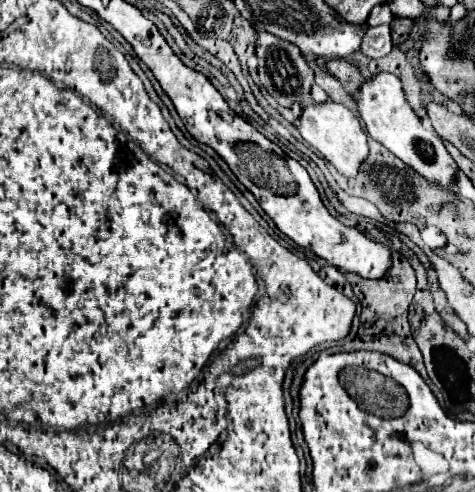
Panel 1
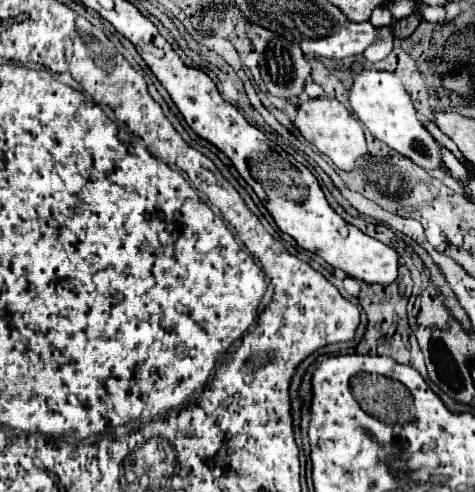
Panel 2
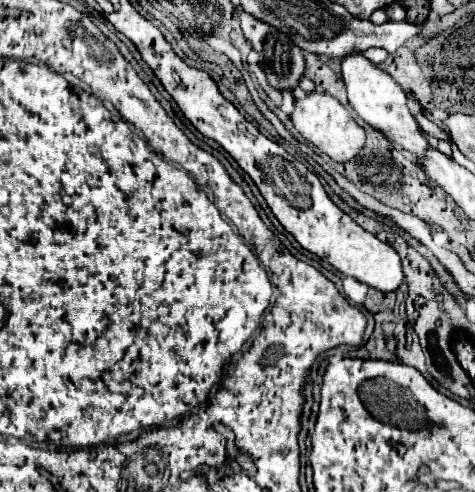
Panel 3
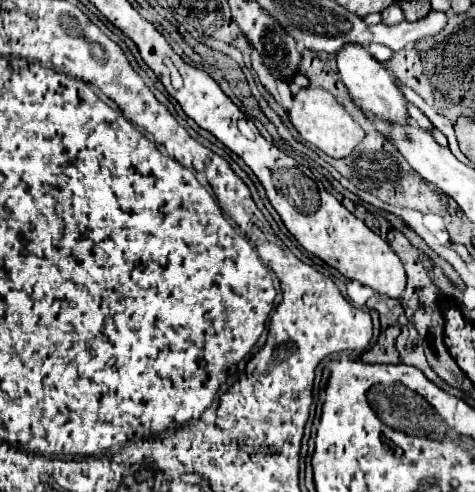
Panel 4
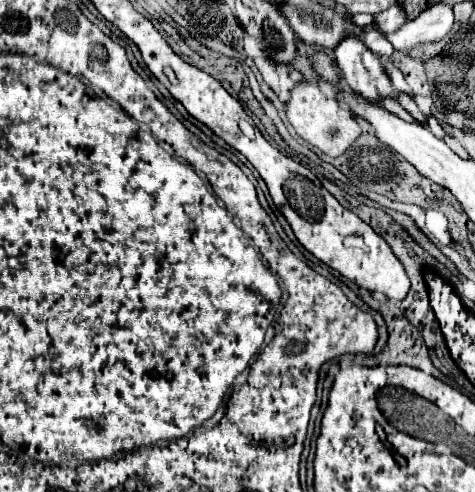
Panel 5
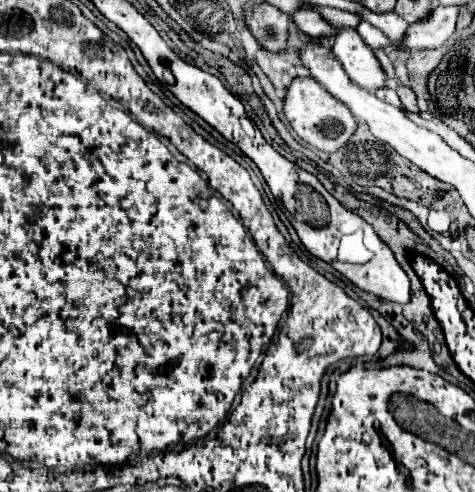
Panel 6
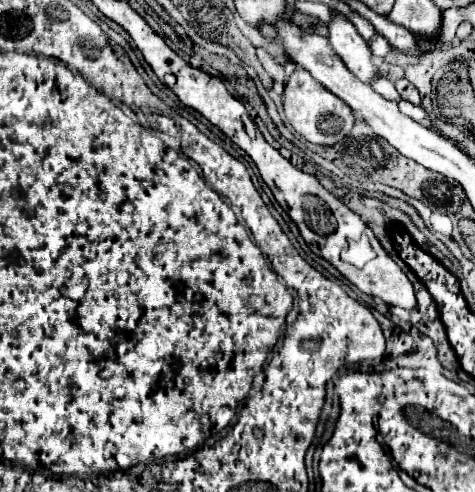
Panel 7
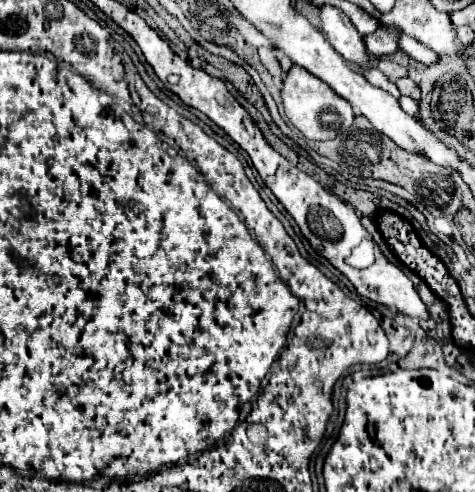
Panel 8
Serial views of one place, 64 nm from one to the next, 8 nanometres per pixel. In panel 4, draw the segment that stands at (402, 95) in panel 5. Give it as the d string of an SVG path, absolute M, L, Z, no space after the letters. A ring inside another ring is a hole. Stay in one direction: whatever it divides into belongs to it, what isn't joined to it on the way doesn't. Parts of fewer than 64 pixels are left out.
M406 104L406 108L408 108L408 116L420 126L420 128L426 128L426 130L430 130L430 126L432 126L432 122L428 120L428 116L422 112L422 110L418 110L414 104Z

